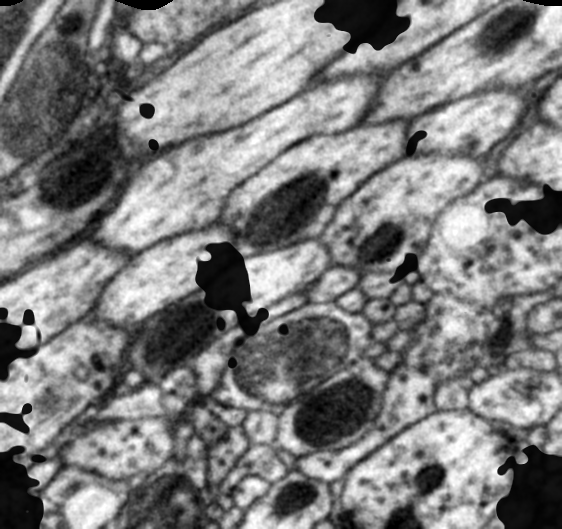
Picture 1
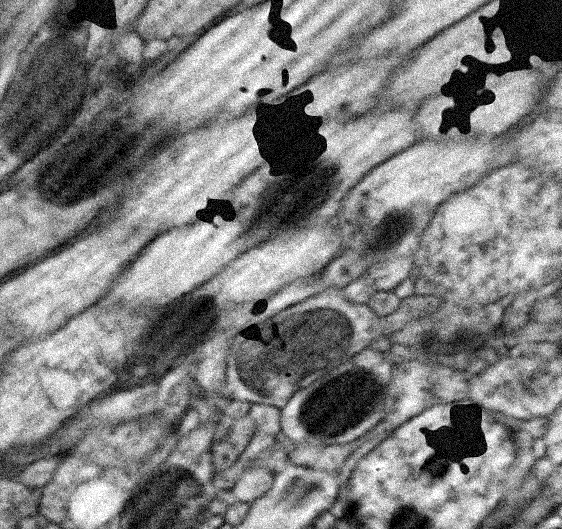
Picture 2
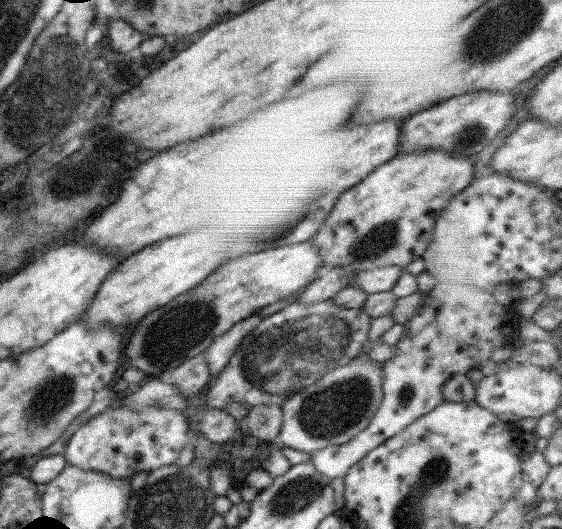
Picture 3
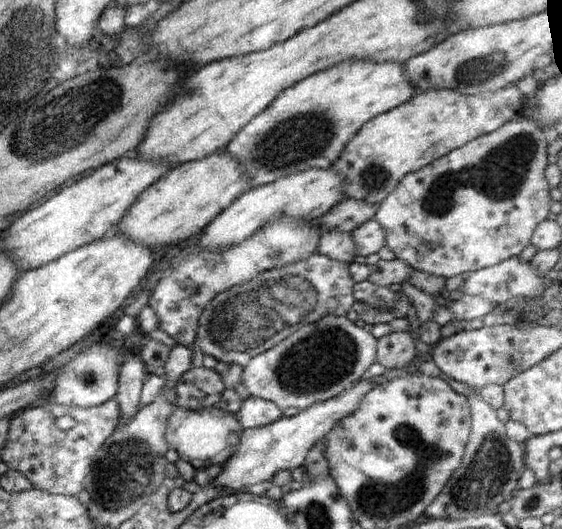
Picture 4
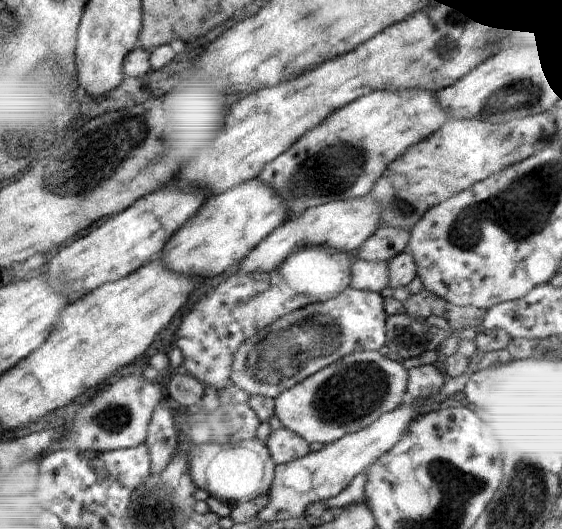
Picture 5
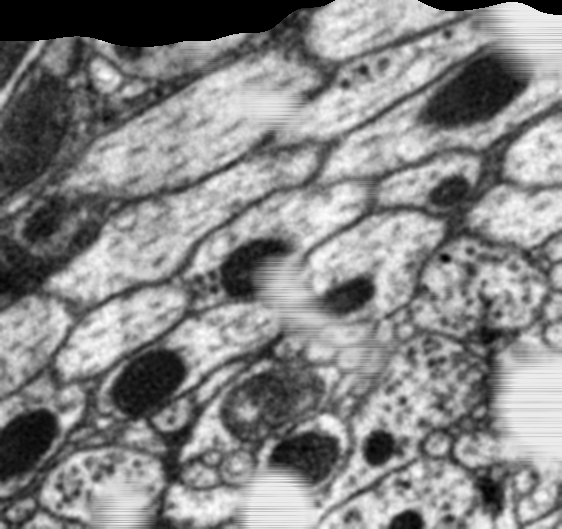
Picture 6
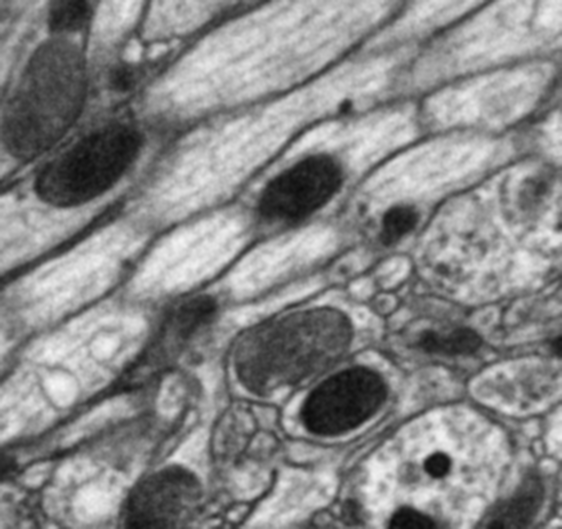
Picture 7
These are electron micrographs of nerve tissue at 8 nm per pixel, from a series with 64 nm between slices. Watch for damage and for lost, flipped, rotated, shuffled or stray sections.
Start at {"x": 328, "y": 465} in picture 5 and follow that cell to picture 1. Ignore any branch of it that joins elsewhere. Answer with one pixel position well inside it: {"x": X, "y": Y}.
{"x": 282, "y": 520}

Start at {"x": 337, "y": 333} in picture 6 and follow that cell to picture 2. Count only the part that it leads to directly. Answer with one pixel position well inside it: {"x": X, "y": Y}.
{"x": 386, "y": 275}

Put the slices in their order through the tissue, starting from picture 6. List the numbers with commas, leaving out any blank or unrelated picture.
6, 3, 1, 2, 7, 4, 5

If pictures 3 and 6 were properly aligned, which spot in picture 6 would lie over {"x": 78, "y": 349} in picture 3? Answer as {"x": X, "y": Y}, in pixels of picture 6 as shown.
{"x": 53, "y": 391}

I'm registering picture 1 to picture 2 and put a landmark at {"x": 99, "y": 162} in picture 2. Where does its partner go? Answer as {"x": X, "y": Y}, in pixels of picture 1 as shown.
{"x": 97, "y": 167}

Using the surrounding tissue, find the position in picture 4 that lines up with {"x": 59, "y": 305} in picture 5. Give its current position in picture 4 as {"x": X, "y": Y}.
{"x": 29, "y": 263}

